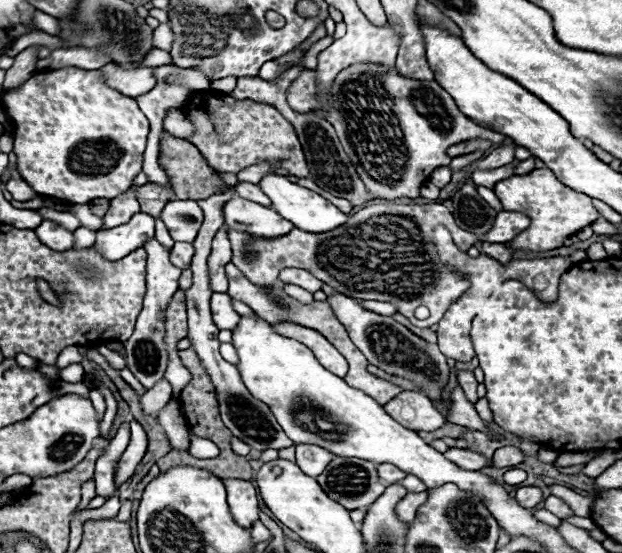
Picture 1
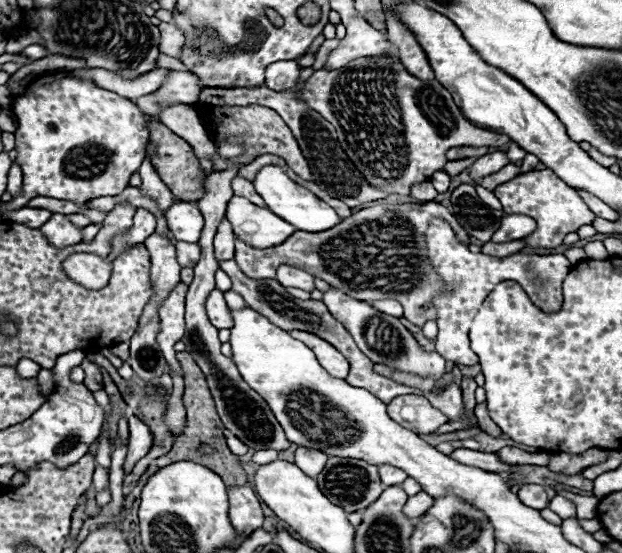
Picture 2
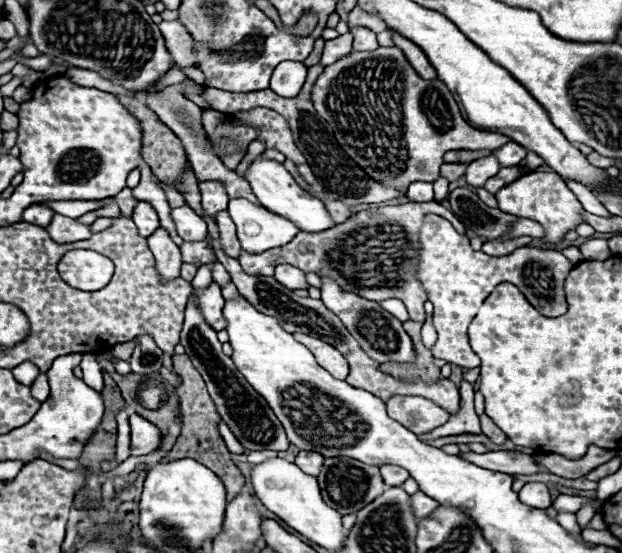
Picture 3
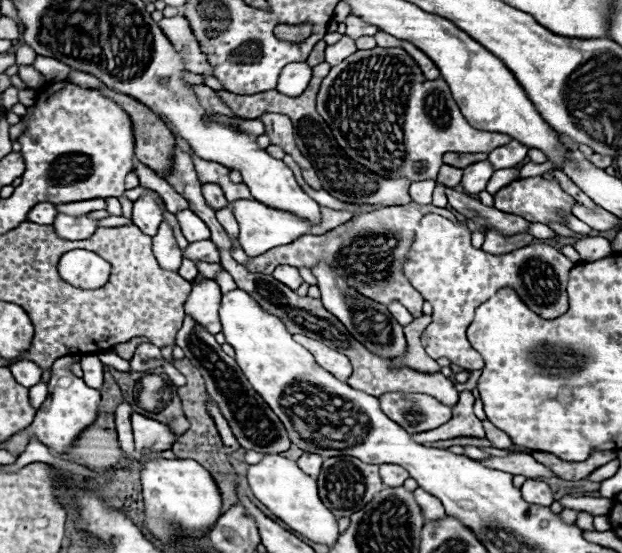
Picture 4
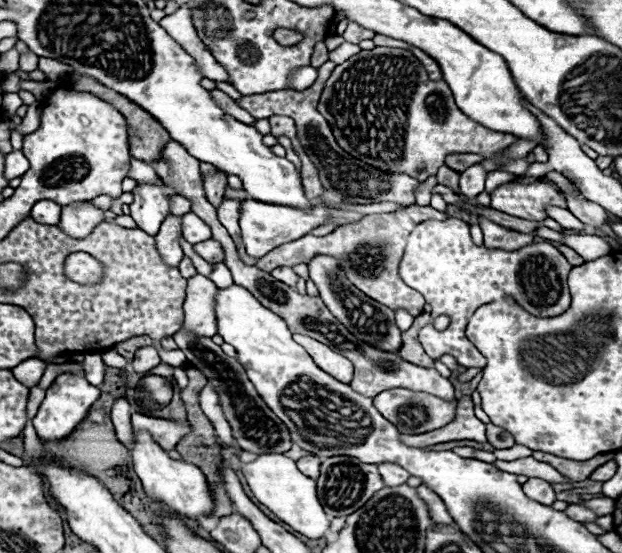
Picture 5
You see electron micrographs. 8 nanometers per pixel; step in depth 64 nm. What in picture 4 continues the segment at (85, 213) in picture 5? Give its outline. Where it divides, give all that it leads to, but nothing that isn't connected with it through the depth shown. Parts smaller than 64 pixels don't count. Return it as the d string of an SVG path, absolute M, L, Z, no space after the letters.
M58 214L54 222L56 234L62 234L62 238L68 240L84 240L92 236L96 228L98 228L98 218L90 218L90 214L82 214L82 216Z

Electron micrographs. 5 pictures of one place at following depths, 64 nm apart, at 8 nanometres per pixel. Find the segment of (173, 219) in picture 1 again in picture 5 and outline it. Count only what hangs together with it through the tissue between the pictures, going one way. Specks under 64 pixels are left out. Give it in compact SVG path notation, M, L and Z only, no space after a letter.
M188 212L182 216L182 232L184 232L184 238L190 242L190 244L196 244L196 242L204 242L208 238L212 238L212 232L208 228L206 222L202 222L196 214Z

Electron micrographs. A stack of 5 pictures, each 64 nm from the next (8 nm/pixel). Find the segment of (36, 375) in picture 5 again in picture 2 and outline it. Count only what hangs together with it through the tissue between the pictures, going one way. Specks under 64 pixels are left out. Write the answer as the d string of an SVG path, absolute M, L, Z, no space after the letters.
M24 358L24 362L18 362L16 372L20 378L36 378L36 374L40 372L40 366L36 366L36 362L28 362L28 358Z

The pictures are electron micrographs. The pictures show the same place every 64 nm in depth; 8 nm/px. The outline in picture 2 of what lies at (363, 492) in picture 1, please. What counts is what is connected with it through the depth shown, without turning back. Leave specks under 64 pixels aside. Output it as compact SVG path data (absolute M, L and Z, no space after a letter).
M328 458L324 470L316 476L318 484L320 484L320 490L324 492L324 496L340 506L344 512L358 512L366 506L370 506L382 492L384 492L384 484L380 482L380 476L378 476L378 466L372 466L372 464L366 464L366 462L360 462L360 460L354 460L354 458Z

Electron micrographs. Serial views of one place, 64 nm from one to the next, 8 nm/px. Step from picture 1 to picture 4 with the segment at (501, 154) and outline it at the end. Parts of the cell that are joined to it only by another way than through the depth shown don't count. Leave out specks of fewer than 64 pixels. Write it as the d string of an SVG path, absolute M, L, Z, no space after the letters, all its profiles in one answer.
M484 160L484 162L476 162L468 168L464 168L464 176L462 176L462 188L468 194L478 194L486 188L486 182L492 176L492 166Z

